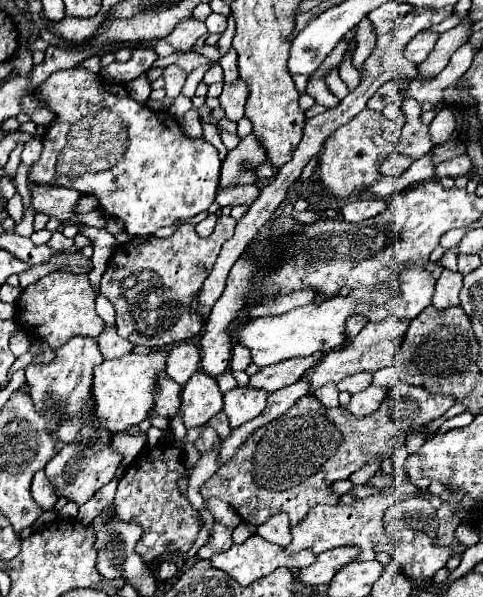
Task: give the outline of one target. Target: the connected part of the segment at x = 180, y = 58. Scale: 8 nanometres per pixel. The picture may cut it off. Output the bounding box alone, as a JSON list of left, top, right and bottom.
[154,53,208,73]

